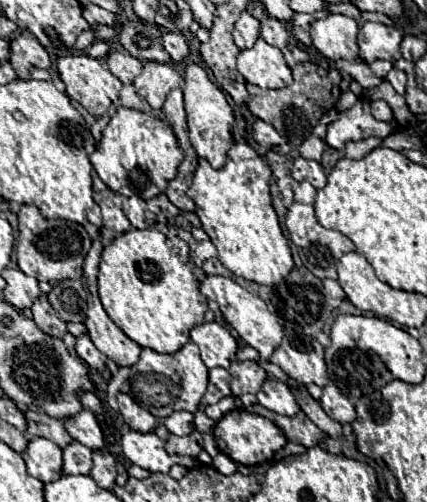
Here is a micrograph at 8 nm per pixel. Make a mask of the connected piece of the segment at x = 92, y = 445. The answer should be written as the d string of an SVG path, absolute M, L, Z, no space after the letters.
M81 409L79 413L71 415L71 417L65 417L63 419L63 425L67 429L67 433L87 445L89 449L101 449L101 445L105 445L105 439L103 439L103 429L97 421L97 417L89 411L89 409Z

